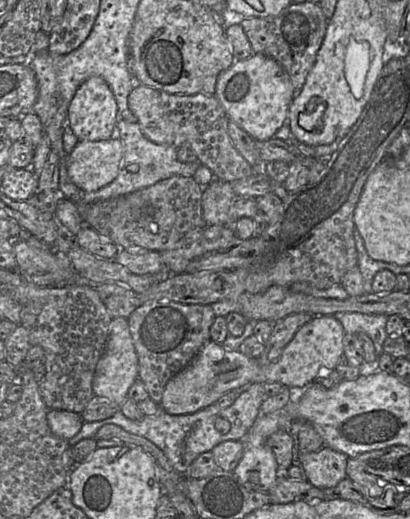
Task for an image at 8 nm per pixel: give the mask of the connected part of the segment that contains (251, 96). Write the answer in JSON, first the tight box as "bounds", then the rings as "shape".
{"bounds":[215,53,295,141],"shape":[[[257,53],[245,60],[235,60],[232,66],[222,71],[217,78],[215,93],[228,119],[235,122],[254,140],[260,141],[274,138],[274,134],[288,117],[289,106],[295,95],[295,88],[285,69],[274,59]]]}

